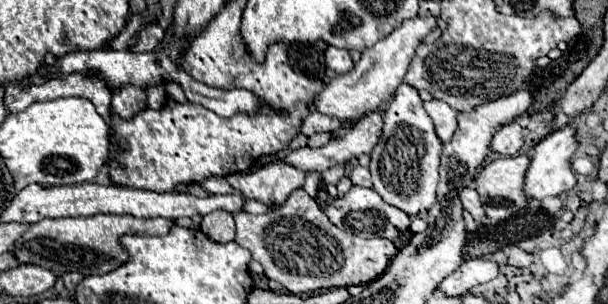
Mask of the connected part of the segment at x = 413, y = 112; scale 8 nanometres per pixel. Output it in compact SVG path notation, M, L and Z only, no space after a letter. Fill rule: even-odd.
M400 85L384 113L384 133L370 153L370 173L374 191L390 205L406 211L408 215L420 215L428 211L436 201L438 167L442 157L442 141L434 131L430 115L424 111L418 91L410 85Z

